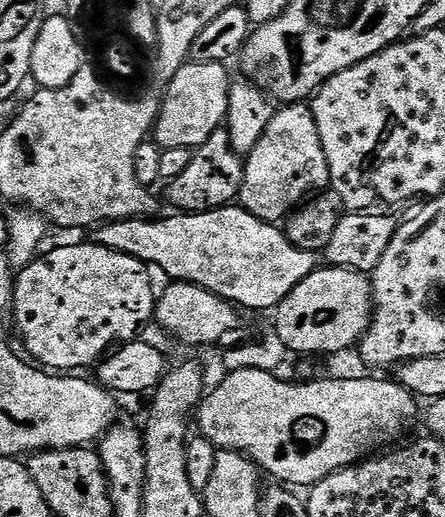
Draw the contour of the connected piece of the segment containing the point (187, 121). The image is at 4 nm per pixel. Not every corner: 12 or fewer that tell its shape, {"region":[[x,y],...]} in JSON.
{"region":[[189,62],[167,81],[154,140],[198,149],[228,118],[224,64]]}

